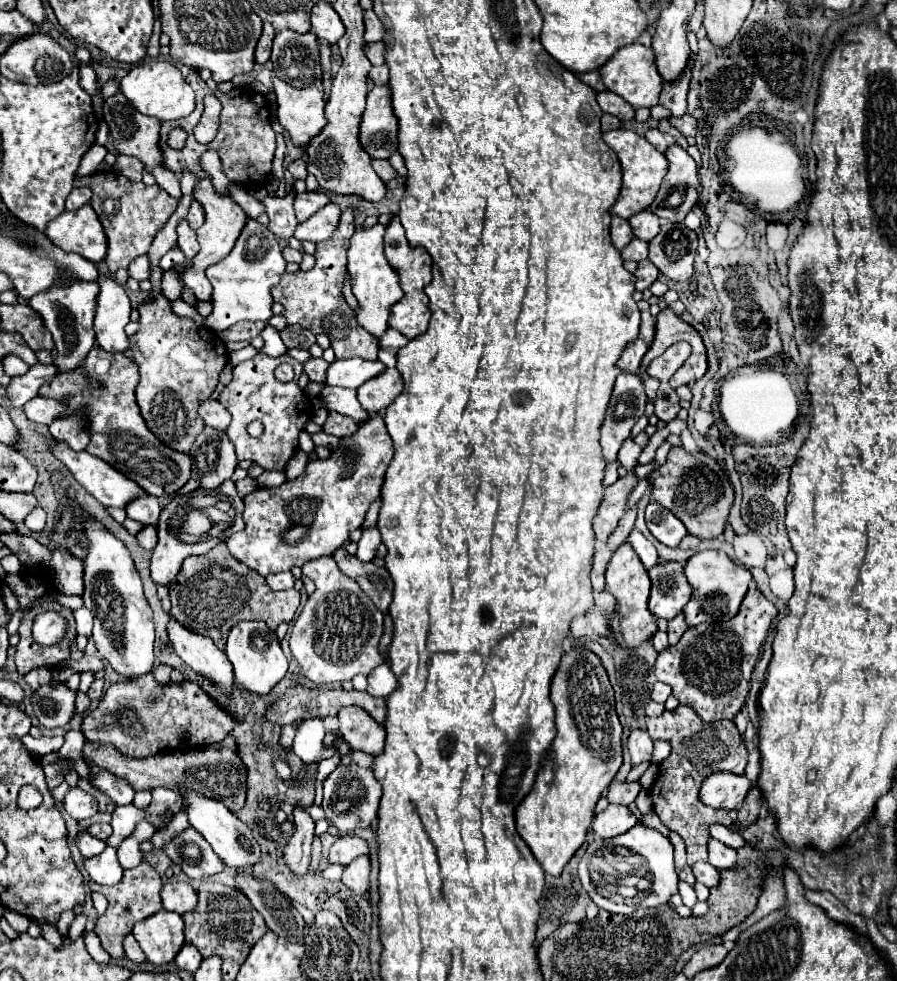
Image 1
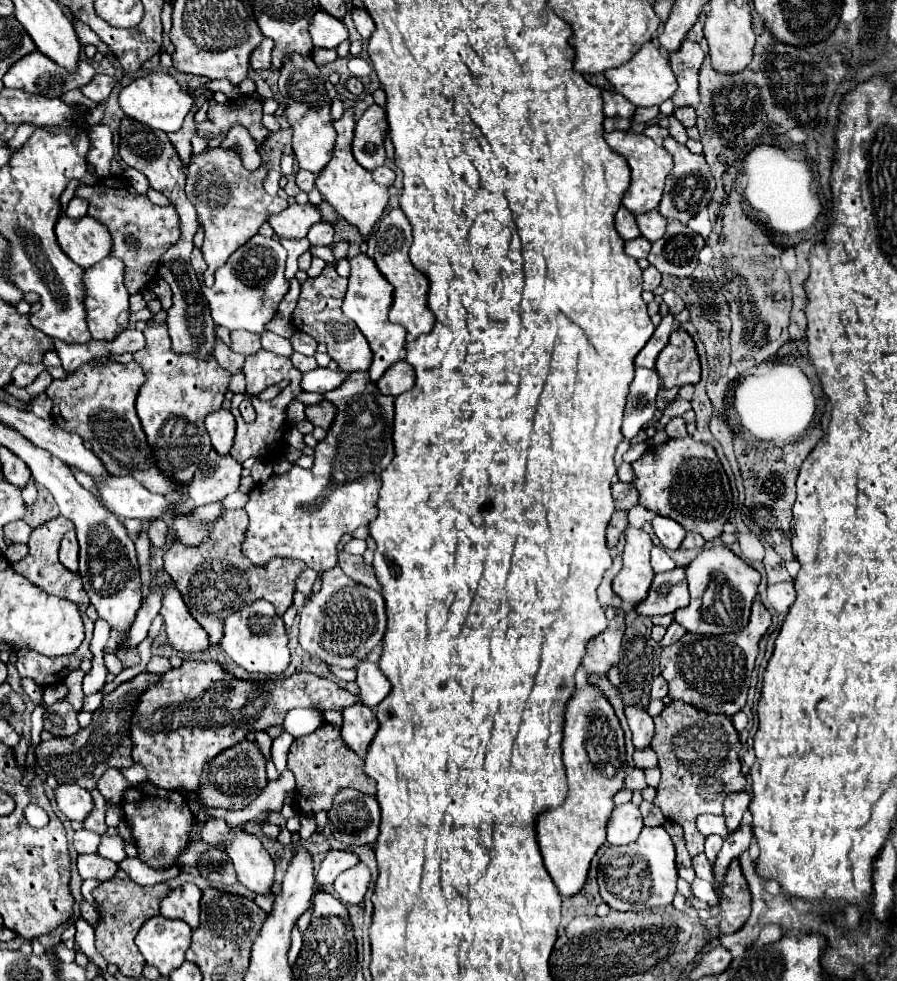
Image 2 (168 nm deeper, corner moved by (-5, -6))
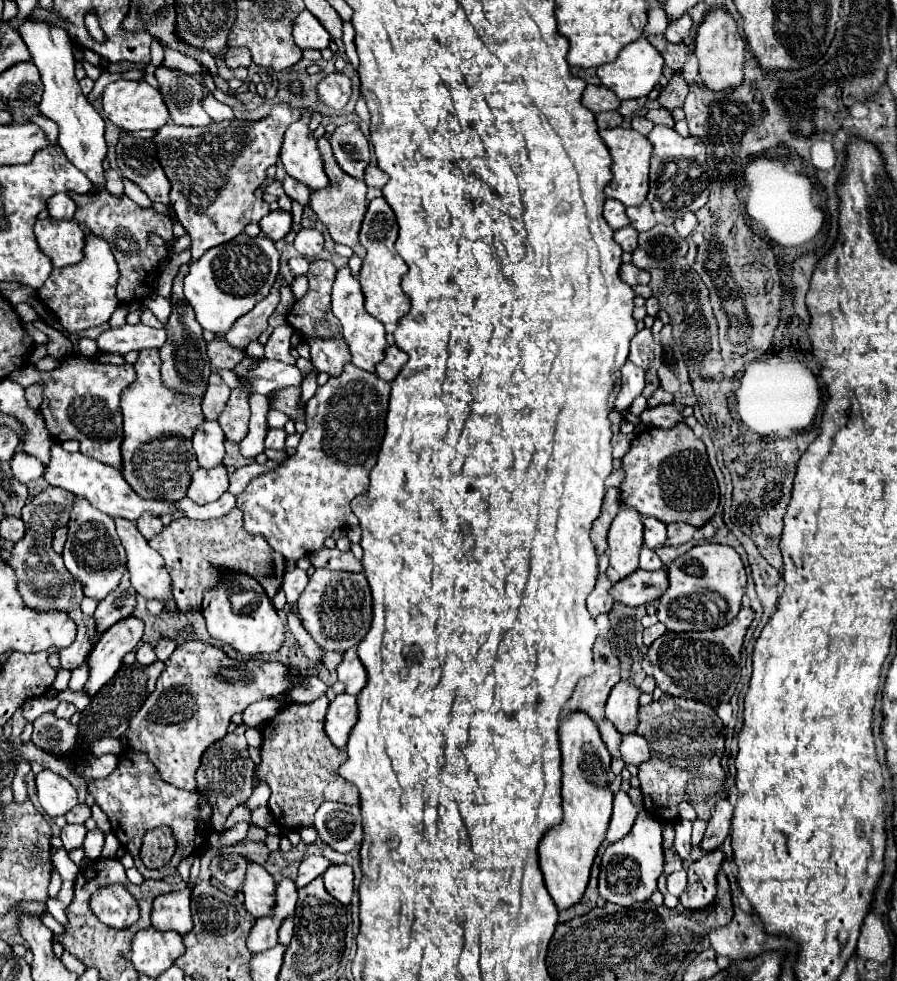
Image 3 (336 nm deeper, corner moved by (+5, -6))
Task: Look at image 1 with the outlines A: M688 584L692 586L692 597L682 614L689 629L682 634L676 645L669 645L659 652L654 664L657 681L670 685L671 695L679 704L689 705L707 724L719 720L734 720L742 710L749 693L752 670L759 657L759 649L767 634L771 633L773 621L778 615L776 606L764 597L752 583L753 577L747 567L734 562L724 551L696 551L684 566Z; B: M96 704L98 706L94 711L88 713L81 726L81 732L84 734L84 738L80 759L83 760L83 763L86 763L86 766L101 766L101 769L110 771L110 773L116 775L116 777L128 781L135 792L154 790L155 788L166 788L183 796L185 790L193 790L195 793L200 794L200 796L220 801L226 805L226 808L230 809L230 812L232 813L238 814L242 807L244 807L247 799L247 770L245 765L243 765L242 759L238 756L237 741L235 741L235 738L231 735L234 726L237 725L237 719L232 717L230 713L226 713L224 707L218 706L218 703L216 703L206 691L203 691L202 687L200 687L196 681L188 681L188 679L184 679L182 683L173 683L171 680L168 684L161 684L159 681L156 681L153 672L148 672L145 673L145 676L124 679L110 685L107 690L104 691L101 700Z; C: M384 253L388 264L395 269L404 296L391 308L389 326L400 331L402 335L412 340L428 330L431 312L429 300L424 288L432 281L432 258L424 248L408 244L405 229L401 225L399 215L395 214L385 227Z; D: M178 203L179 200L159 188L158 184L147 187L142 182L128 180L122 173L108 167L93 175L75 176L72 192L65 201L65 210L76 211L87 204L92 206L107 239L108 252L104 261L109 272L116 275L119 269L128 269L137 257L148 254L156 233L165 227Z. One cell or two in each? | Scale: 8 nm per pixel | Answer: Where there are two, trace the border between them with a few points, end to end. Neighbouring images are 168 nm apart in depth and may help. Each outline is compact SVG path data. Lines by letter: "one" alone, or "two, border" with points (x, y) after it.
A: two, border (752, 583), (733, 617), (689, 627)
B: two, border (230, 735), (211, 744), (173, 749), (146, 758), (133, 758), (110, 743), (84, 738)
C: one
D: two, border (73, 188), (86, 185), (91, 191), (89, 203)

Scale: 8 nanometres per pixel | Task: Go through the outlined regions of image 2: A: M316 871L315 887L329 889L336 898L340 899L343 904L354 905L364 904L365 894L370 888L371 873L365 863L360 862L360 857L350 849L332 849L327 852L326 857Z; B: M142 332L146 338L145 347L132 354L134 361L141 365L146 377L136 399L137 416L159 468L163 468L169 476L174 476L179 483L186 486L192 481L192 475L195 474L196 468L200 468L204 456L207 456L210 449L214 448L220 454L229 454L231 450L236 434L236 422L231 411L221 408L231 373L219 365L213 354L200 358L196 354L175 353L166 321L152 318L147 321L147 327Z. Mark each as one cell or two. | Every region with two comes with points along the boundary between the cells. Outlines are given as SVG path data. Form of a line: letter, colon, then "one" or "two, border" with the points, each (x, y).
A: two, border (359, 862), (343, 870), (331, 883), (330, 888)
B: two, border (222, 408), (211, 412), (203, 422), (212, 447)

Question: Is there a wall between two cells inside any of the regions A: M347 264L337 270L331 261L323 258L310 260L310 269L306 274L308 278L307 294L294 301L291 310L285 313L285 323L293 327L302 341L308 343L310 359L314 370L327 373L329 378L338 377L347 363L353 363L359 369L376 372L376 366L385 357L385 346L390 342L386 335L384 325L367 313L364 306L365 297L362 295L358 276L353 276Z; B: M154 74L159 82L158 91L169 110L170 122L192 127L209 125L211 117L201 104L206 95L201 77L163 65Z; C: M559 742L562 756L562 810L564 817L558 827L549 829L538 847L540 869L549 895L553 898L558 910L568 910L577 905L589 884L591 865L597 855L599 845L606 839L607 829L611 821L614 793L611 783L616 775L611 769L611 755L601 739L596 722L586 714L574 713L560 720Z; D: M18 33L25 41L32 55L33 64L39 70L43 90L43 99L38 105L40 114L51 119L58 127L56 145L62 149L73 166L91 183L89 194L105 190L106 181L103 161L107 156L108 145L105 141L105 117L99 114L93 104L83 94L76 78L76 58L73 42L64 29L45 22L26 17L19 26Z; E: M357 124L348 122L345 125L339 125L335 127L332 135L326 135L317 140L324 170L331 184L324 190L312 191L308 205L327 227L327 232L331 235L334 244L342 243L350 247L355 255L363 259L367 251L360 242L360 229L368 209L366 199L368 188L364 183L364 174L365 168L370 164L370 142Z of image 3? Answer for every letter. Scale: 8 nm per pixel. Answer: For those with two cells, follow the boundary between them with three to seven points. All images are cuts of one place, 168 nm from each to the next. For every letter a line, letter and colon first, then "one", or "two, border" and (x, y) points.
A: two, border (338, 270), (331, 287), (331, 312), (340, 324), (341, 334), (349, 351), (350, 362)
B: one
C: one
D: one
E: two, border (327, 135), (332, 157), (336, 164), (347, 174), (363, 180)

